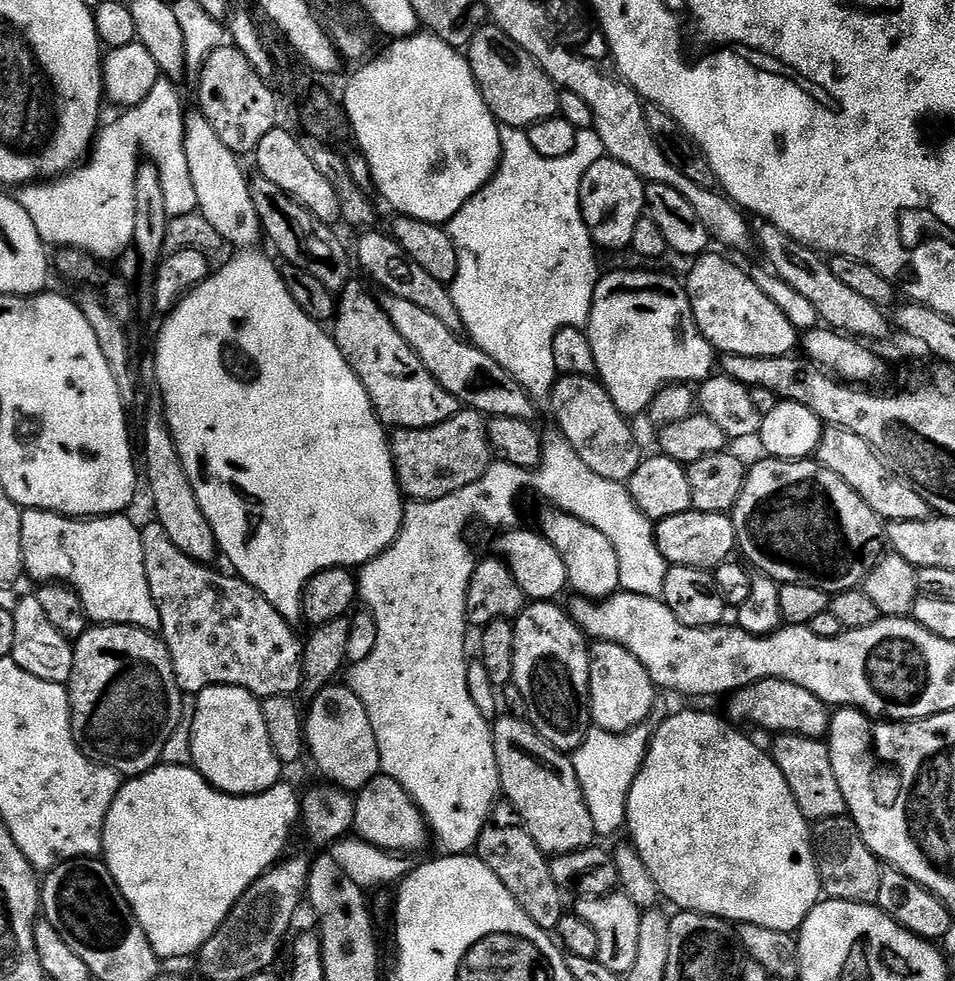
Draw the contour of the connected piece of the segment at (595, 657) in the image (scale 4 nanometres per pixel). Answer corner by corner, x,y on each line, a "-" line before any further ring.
596,642
591,645
590,686
588,698
592,710
592,723
607,732
631,732
651,717
658,700
658,689
653,684
650,674
626,650
617,644

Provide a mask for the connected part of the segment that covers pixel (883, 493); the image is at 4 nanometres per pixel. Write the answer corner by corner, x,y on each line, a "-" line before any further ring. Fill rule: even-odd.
827,427
821,433
816,451
817,461
838,474
880,518
886,522
922,521
931,517
932,511
919,491
897,476
879,455
862,438
838,427

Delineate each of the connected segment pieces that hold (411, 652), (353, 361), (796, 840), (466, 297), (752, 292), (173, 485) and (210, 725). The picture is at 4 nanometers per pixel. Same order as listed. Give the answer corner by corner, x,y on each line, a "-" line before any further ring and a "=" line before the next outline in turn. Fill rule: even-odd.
553,430
553,432
548,433
545,431
543,433
542,447
540,449
540,466
535,475
527,468
503,462
494,462
488,467
486,474
482,474
482,478
476,480
470,486
466,486
462,490
458,490
446,498
438,498
437,500
417,500
409,503
407,507
405,507
404,524
400,528
400,535
396,537
396,541
392,543
380,557
371,560
369,564
363,565
358,572
358,596
362,604
364,600
365,606
368,607
365,609
367,609
376,623
376,641
374,642
374,650
370,654
370,658
366,658
357,664
352,664
351,667
347,669
347,672
349,672
346,686
360,699
362,706
366,706
366,714
372,723
374,738
378,742
378,750
381,754
380,767
383,775
394,778
403,788
408,790
408,793
412,795
413,802
419,804
420,811
424,813
424,818
431,835
435,837
435,839
436,836
440,839
440,844
444,847
441,849
447,850
452,854
468,854
479,845
480,835
482,834
484,825
488,823
488,817
502,792
498,762
496,761
495,748
492,745
493,725
479,713
467,686
467,668
470,661
470,654
468,654
468,628
470,629
470,621
468,618
468,592
472,589
472,579
476,573
476,565
478,563
478,556
472,553
472,548
468,545
468,527
477,520
478,523
485,524
488,528
496,528
495,530
515,529
517,527
516,499
519,498
520,491
533,484
533,476
536,476
537,490
552,503
549,505
555,506
561,512
569,512
572,516
577,516
581,522
601,532
614,546
615,553
618,554
619,582
620,588
623,591
636,593
644,597
654,597
656,599
661,599
664,595
664,584
670,565
664,555
662,555
660,548
656,546
655,525
653,521
649,520
647,516
641,516
634,511
636,503
623,483
608,481
606,478
594,474
589,466
586,466
585,462
582,462
582,458
575,453
574,447
559,430
-
416,568
428,568
428,588
416,588
=
349,279
339,289
335,324
335,342
362,382
381,424
392,430
429,428
461,411
460,401
432,377
420,355
392,321
389,309
372,297
366,285
=
692,710
676,713
666,718
666,722
655,725
652,743
648,745
648,753
644,756
644,764
634,778
628,795
626,832
632,835
630,843
642,858
642,862
646,862
646,870
650,870
656,889
665,901
668,899
673,904
673,909
681,912
697,912
725,922
736,920
737,925
753,924
792,934
802,927
810,910
822,899
816,856
812,853
810,821
802,814
798,802
792,797
790,786
786,786
786,778
782,778
782,770
778,770
771,755
765,749
763,752
754,741
747,740
740,732
743,731
737,730
727,719
719,720
712,712
692,712
=
507,126
501,127
500,146
502,155
500,157
500,167
496,169
496,175
492,177
491,184
483,188
470,202
466,202
466,206
462,206
460,213
451,217
446,224
446,231
452,237
456,247
456,257
458,258
458,270
456,271
455,280
450,285
450,291
454,306
464,323
464,332
467,339
475,344
477,348
481,348
486,354
490,354
490,358
494,358
494,362
498,362
498,366
502,366
504,374
515,378
517,385
525,388
529,396
536,402
541,402
540,400
544,402
549,399
552,395
552,388
558,379
558,373
554,366
554,346
552,345
554,338
563,328
583,329
588,323
590,310
592,309
592,299
594,298
594,290
598,279
598,271
596,272
597,249
594,247
593,238
588,232
588,227
582,218
582,210
580,209
580,187
583,178
585,178
586,170
590,170
592,163
601,159
602,156
601,149
595,143
593,143
594,145
588,144
591,140
592,142
594,140
591,131
581,131
576,137
575,150
570,154
566,154
566,158
547,160
536,153
534,146
530,146
527,131
=
709,250
704,253
703,256
695,257
692,269
688,272
688,280
686,279
686,291
688,293
688,301
690,302
690,306
692,307
692,313
694,314
694,318
696,319
696,325
700,328
700,333
705,336
705,338
712,344
713,349
717,353
727,354
730,356
756,356
759,359
762,358
772,358
775,356
787,356
793,350
792,347
797,347
798,344
798,331
794,325
791,324
790,320
786,318
786,314
779,309
779,306
776,304
775,299
770,295
767,296
766,293
763,292
762,289
759,288
758,285
755,284
754,281
751,280
750,277
747,276
746,273
743,272
740,268
735,268
734,265
731,264
730,261
727,260
724,256
719,256
715,250
=
163,403
156,405
148,412
144,420
144,460
142,456
142,472
148,475
148,488
152,491
152,508
156,511
155,523
166,530
170,542
182,550
191,560
209,566
215,565
218,557
216,535
202,514
202,506
198,506
198,498
194,494
194,486
190,486
190,478
186,474
186,466
182,466
182,458
178,454
178,446
174,442
168,422
164,418
=
219,684
195,697
196,713
190,716
192,761
197,772
219,792
230,796
255,796
281,781
282,765
266,730
263,703
238,686

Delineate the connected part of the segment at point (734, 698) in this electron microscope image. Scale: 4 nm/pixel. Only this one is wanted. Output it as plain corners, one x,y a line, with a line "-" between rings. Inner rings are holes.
759,680
757,684
751,684
745,688
739,688
737,692
731,693
727,697
728,713
727,719
733,725
753,724
756,728
761,728
764,732
771,734
791,734
794,736
810,736
813,738
827,737
830,731
830,708
823,700
818,699
808,690
802,690
802,686
794,686
785,680

